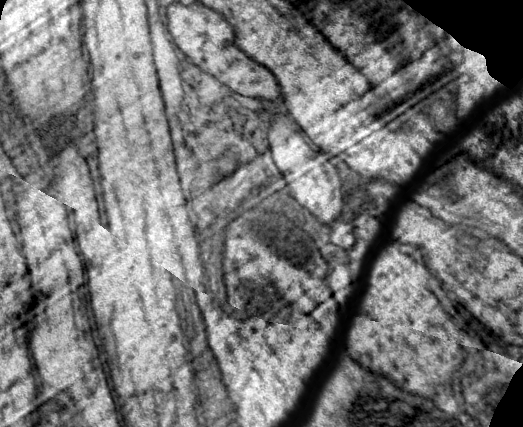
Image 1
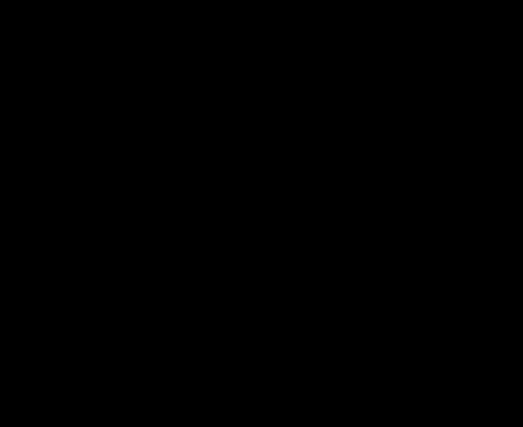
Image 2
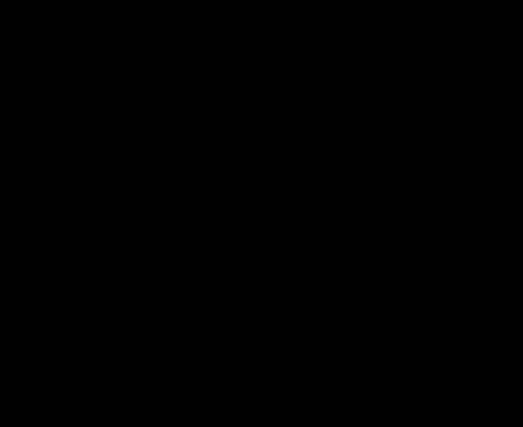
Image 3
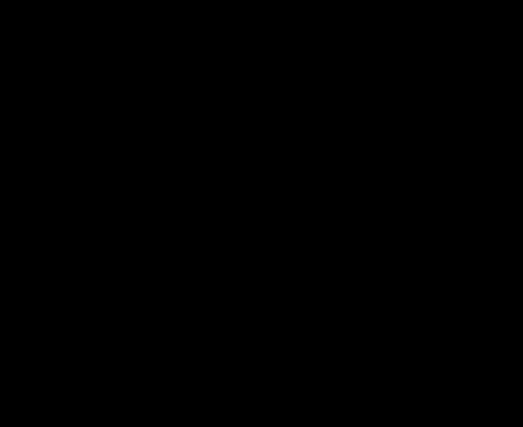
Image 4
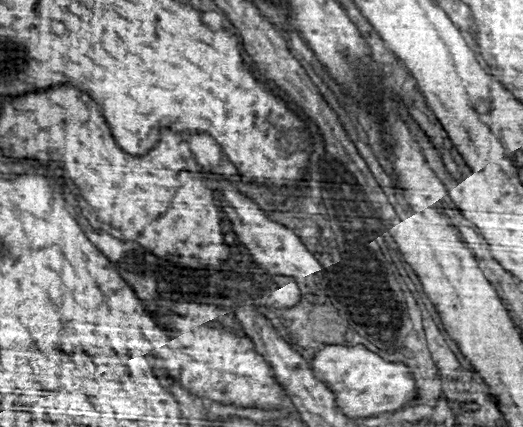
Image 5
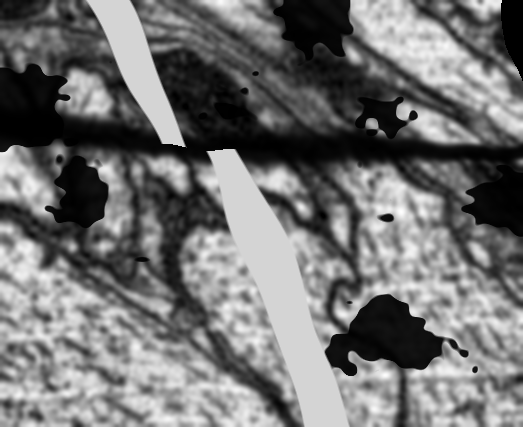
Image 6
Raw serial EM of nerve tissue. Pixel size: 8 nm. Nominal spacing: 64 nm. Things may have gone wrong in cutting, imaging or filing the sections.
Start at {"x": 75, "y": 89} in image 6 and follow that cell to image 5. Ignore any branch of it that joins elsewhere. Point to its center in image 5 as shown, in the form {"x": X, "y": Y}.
{"x": 363, "y": 385}

